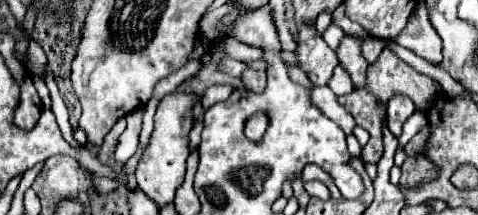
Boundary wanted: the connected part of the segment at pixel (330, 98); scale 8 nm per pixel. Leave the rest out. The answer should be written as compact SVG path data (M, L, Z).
M316 87L312 89L312 101L316 103L316 107L320 107L320 111L332 119L346 135L352 133L352 129L356 127L354 117L338 103L338 97L328 89L328 87Z

